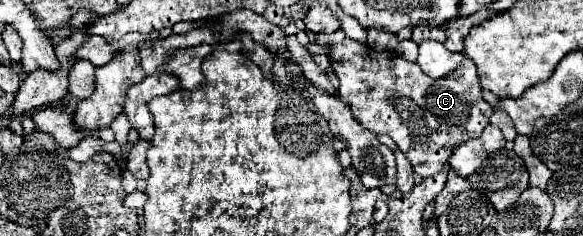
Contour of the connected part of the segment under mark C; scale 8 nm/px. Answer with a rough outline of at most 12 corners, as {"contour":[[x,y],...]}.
{"contour":[[353,41],[329,49],[359,125],[421,177],[481,137],[493,107],[469,57],[447,77]]}

